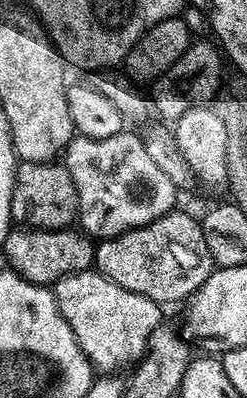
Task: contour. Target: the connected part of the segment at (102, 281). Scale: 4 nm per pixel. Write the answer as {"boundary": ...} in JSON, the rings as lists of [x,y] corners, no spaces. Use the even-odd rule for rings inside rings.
{"boundary":[[[93,269],[67,275],[53,282],[51,288],[59,311],[63,319],[67,319],[79,347],[101,371],[117,371],[128,361],[140,361],[145,356],[151,331],[163,324],[162,306],[158,302],[147,299],[147,295],[135,295],[135,291],[119,287],[119,283],[111,283],[111,279]]]}

